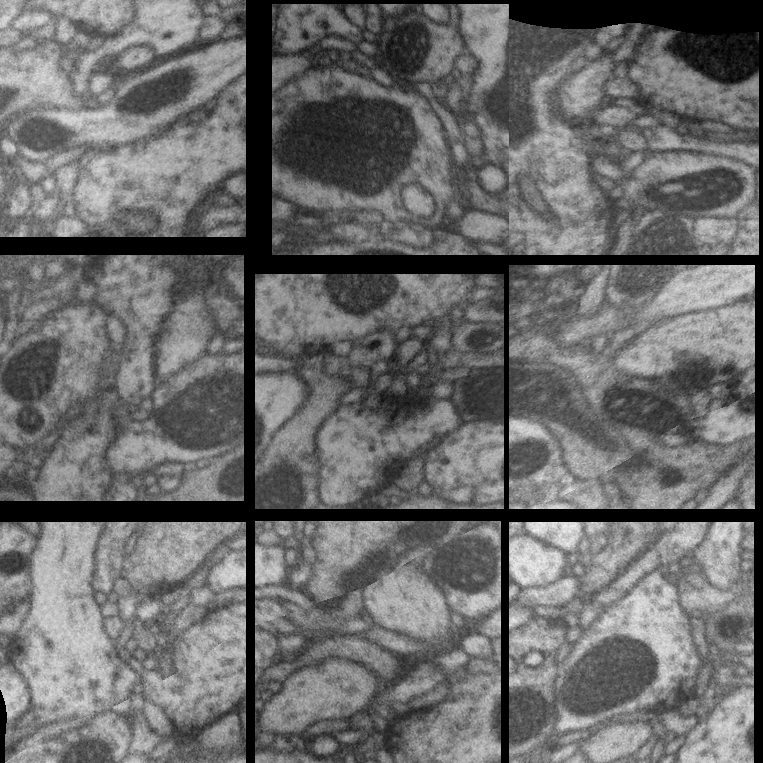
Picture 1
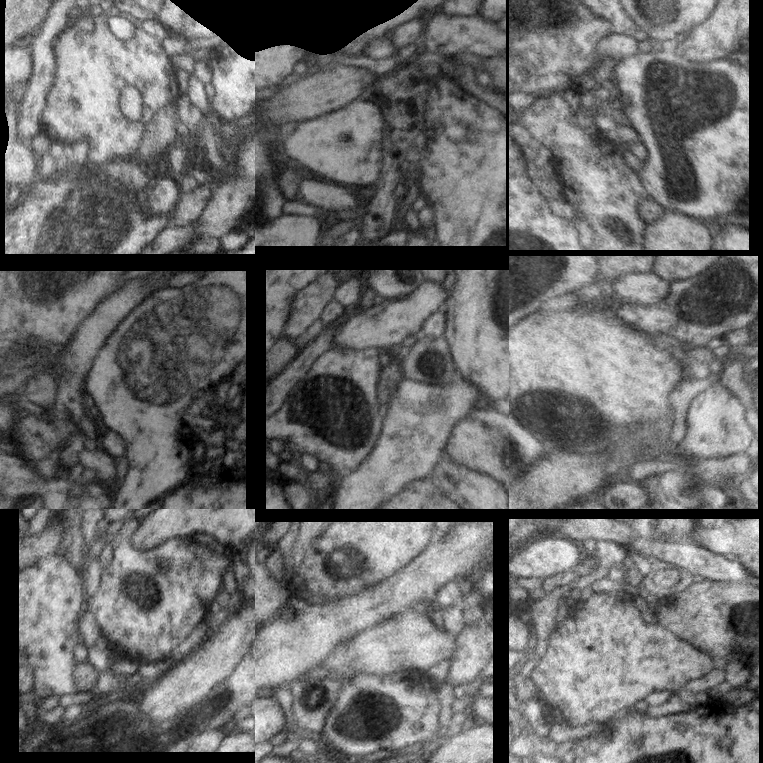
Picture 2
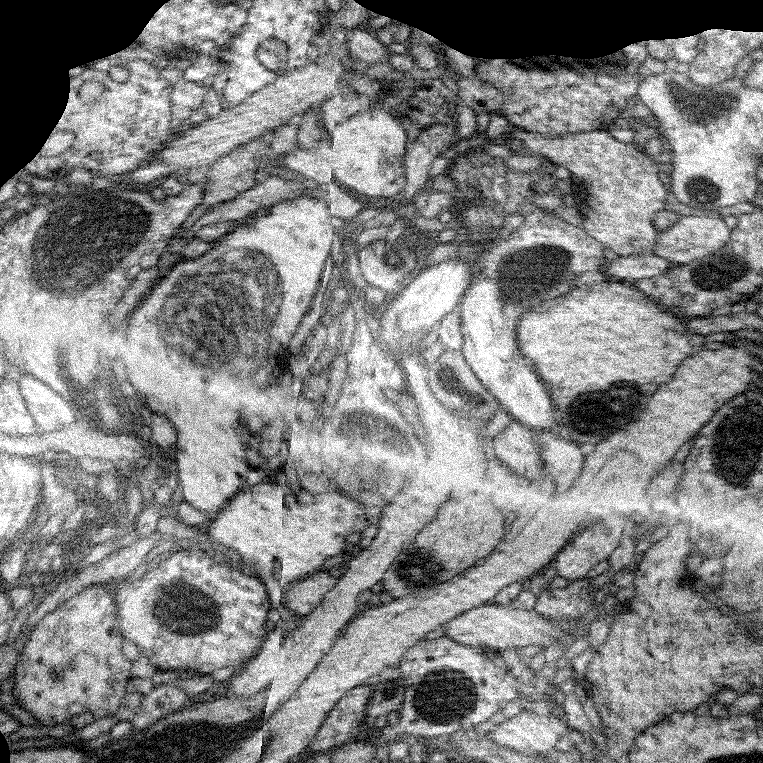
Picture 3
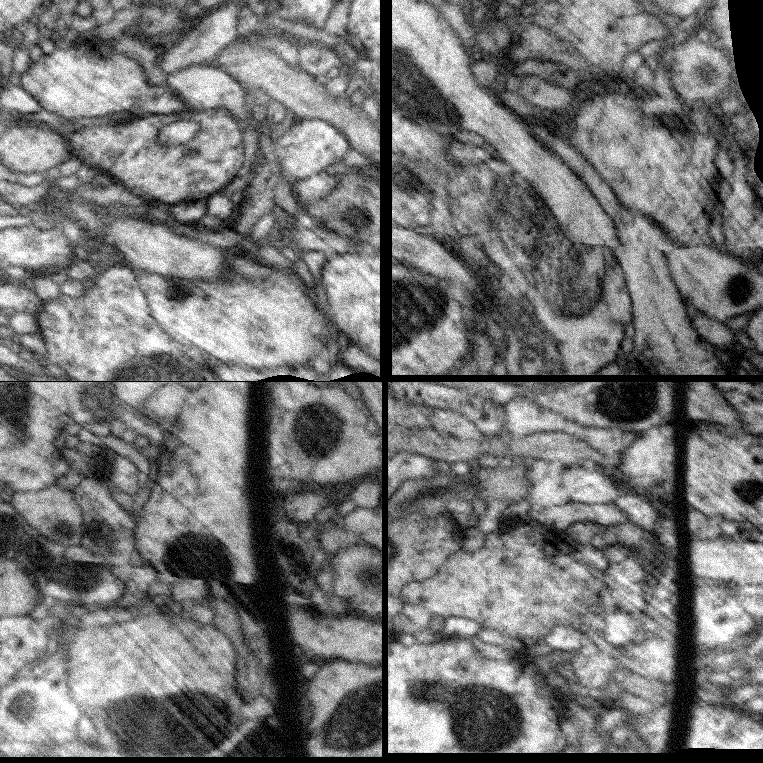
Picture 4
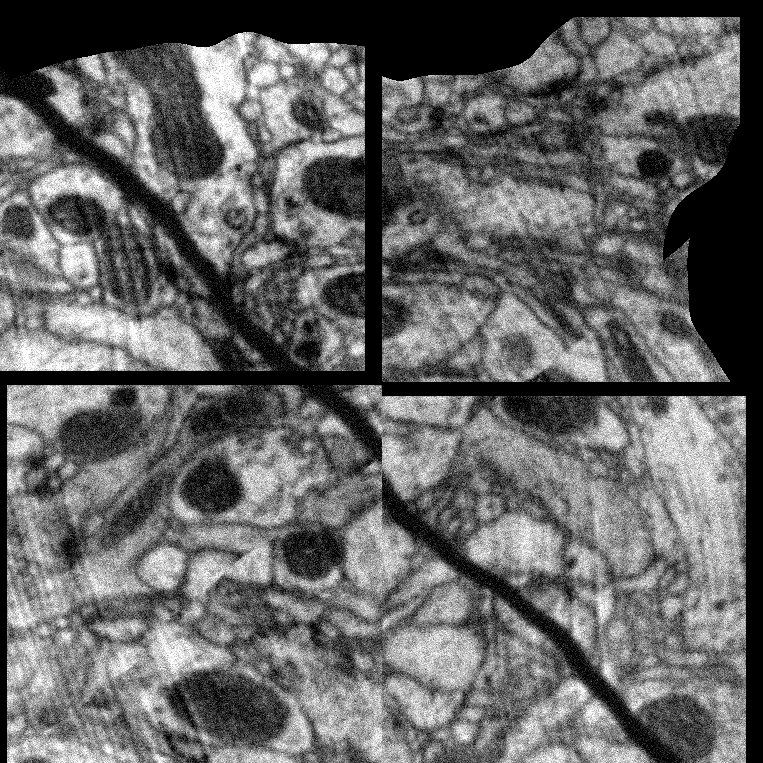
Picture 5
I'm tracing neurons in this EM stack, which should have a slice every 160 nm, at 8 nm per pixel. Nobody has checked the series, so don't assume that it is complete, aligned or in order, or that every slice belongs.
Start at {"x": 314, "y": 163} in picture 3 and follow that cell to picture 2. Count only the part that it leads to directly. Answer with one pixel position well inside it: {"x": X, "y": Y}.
{"x": 313, "y": 192}

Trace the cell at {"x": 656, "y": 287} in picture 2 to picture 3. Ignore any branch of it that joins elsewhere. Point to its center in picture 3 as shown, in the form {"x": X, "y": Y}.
{"x": 637, "y": 267}

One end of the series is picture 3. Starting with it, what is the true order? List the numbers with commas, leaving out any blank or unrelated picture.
3, 2, 4, 5, 1

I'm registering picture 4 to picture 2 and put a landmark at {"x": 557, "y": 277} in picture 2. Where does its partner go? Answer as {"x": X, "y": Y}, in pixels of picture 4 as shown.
{"x": 168, "y": 566}

